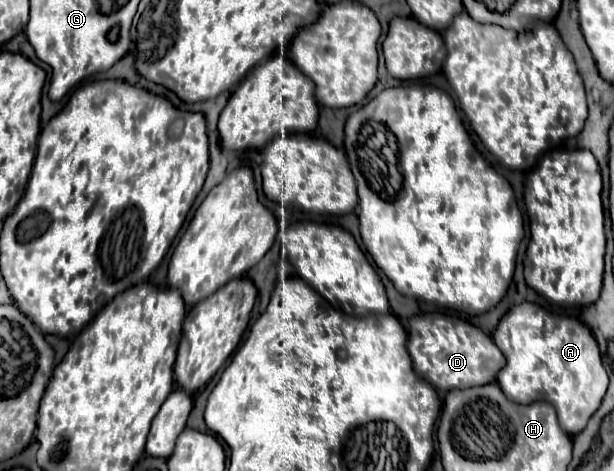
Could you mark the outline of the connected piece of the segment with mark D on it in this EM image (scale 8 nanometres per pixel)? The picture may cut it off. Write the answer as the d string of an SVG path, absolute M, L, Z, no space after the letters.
M415 314L409 318L407 350L413 360L415 372L437 390L469 388L477 384L495 382L497 372L505 366L505 356L497 344L481 328L455 316Z

